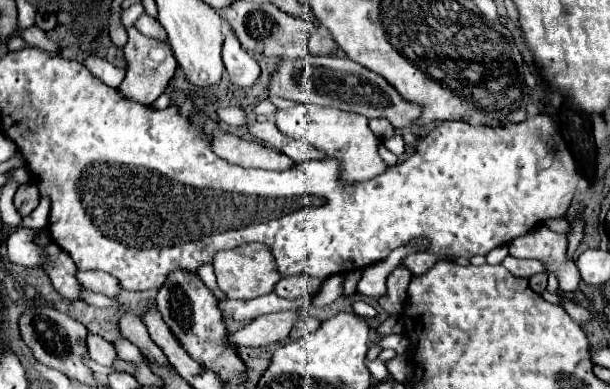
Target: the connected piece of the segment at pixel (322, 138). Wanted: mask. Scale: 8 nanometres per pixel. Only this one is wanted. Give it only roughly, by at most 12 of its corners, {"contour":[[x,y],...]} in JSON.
{"contour":[[317,105],[277,109],[285,135],[341,159],[345,179],[387,167],[363,115]]}

